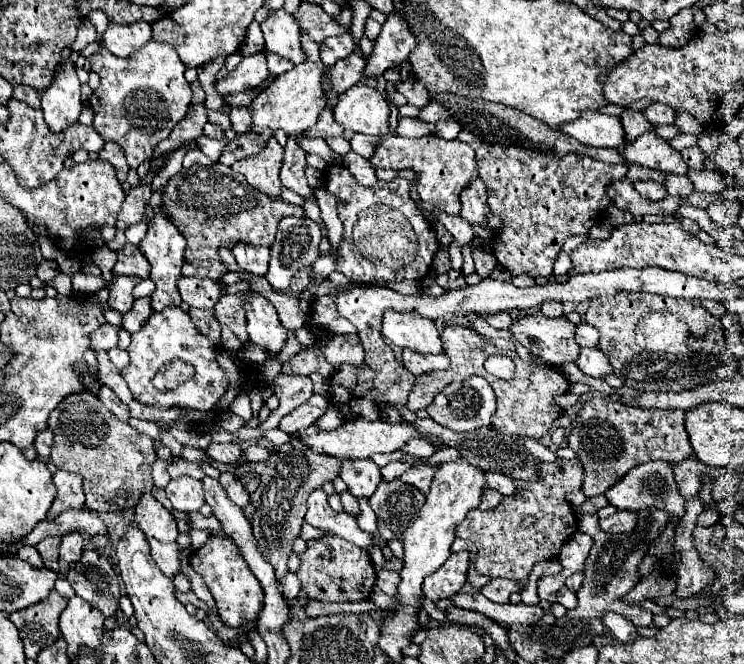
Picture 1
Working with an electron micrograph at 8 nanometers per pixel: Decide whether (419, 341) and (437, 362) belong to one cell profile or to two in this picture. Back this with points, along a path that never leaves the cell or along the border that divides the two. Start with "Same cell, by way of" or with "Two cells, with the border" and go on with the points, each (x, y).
Two cells, with the border (403, 349), (409, 348), (413, 351), (416, 351), (417, 353), (424, 354), (437, 354), (444, 352)

